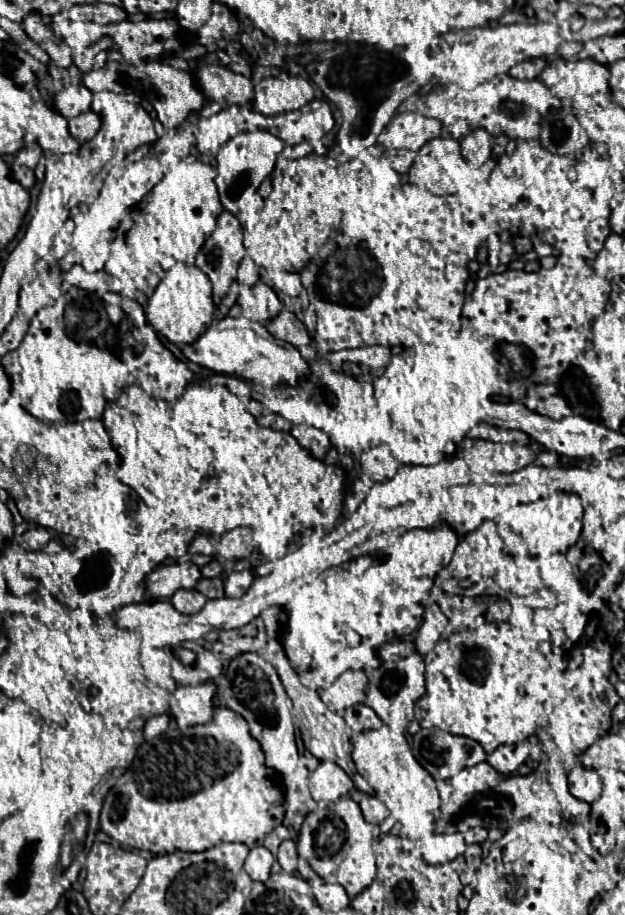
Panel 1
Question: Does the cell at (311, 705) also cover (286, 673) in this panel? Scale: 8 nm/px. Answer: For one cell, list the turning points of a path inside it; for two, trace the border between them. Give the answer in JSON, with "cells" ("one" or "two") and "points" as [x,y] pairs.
{"cells":"one","points":[[302,691]]}

